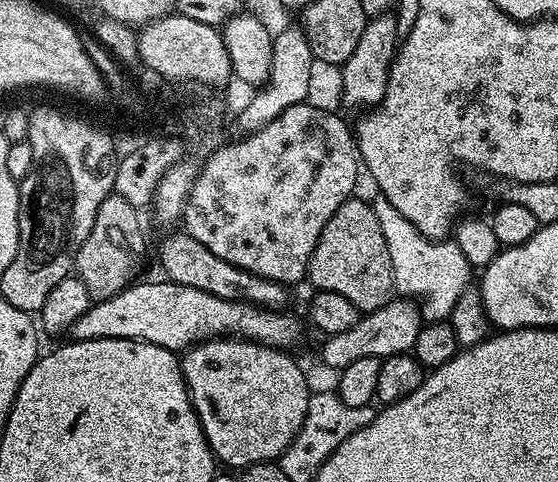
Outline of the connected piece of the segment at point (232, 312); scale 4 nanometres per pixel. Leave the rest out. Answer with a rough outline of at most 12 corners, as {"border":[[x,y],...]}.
{"border":[[134,281],[94,301],[68,337],[184,352],[236,336],[292,351],[284,309],[178,282]]}

